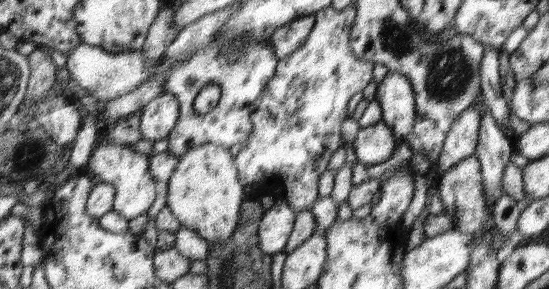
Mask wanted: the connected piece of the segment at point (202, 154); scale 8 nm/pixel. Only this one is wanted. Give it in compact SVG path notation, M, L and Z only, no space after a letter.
M217 142L200 144L178 159L172 176L166 182L168 196L166 206L183 227L198 232L209 243L226 241L240 224L242 182L238 183L239 171L228 148Z

